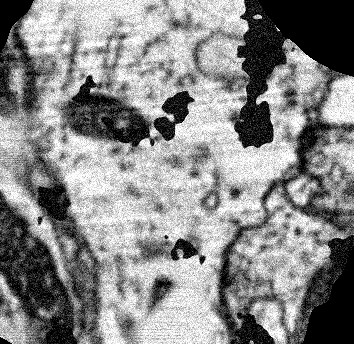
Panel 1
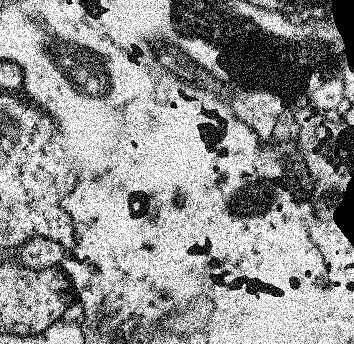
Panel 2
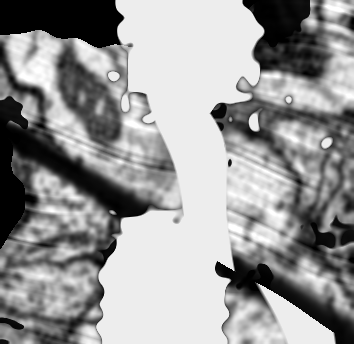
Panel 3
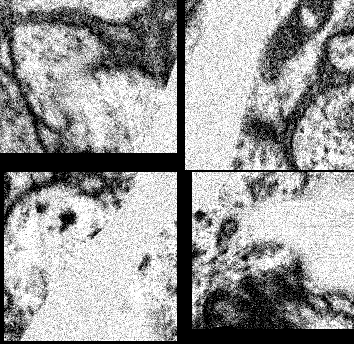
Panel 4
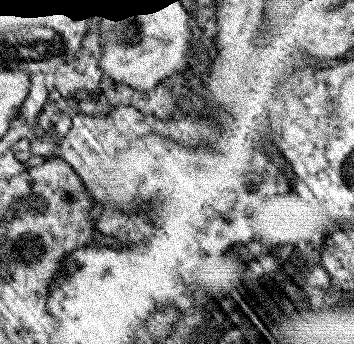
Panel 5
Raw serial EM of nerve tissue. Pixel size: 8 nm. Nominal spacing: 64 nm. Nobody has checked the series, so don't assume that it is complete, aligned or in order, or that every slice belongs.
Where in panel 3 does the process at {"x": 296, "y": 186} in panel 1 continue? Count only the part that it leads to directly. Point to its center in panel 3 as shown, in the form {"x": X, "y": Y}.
{"x": 62, "y": 251}

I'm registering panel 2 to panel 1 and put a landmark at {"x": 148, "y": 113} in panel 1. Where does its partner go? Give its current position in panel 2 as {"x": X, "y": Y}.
{"x": 217, "y": 225}

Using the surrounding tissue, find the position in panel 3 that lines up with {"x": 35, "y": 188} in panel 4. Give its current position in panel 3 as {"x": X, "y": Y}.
{"x": 319, "y": 270}

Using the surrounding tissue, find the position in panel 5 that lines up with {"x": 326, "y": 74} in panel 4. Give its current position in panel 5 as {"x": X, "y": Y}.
{"x": 303, "y": 59}

